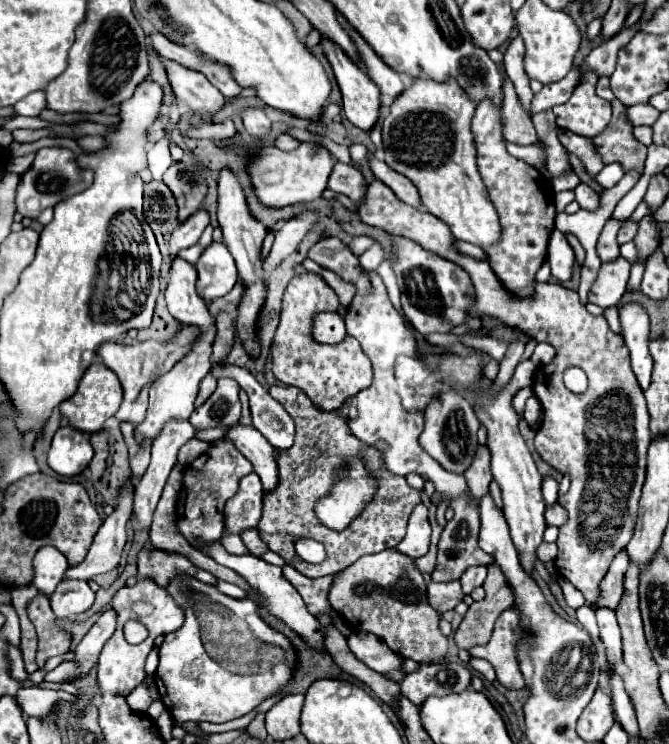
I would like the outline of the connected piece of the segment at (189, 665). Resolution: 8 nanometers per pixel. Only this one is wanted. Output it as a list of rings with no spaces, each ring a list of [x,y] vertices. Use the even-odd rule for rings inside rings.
[[[176,576],[166,589],[176,603],[185,609],[184,625],[178,631],[164,635],[164,641],[160,645],[160,665],[156,669],[156,679],[154,679],[158,693],[162,697],[162,703],[166,705],[166,709],[170,711],[174,721],[178,721],[178,723],[182,723],[182,721],[224,723],[236,719],[236,717],[242,717],[244,713],[252,711],[262,701],[266,701],[268,697],[278,695],[280,689],[292,681],[292,663],[286,663],[286,671],[272,671],[268,675],[234,675],[234,673],[220,669],[220,665],[216,665],[216,661],[212,661],[204,653],[204,647],[200,641],[200,629],[198,629],[196,619],[192,617],[190,599],[182,593],[184,587],[208,593],[210,600],[228,605],[228,609],[232,609],[246,623],[252,625],[252,631],[262,641],[290,641],[284,633],[280,633],[278,629],[268,625],[262,617],[258,617],[258,605],[252,599],[248,599],[248,597],[246,599],[234,599],[234,597],[220,593],[212,585],[196,581],[193,577]]]

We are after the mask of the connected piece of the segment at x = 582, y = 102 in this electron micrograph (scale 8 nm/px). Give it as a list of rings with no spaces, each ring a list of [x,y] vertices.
[[[586,69],[572,97],[552,109],[560,129],[568,129],[584,137],[596,137],[596,133],[602,133],[608,127],[608,121],[612,119],[612,105],[596,95],[596,81],[596,73]]]

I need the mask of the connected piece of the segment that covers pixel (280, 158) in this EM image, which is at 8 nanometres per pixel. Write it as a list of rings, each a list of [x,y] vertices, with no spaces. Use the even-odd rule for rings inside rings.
[[[302,143],[298,149],[284,153],[276,147],[254,147],[250,175],[258,199],[268,207],[308,203],[322,195],[326,181],[336,165],[336,157],[322,143]]]

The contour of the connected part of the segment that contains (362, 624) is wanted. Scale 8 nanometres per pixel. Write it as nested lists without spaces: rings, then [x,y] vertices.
[[[398,551],[364,555],[334,577],[328,601],[352,629],[374,633],[402,657],[432,663],[444,659],[448,651],[448,637],[438,629],[438,615],[428,601],[424,577],[408,555]]]

